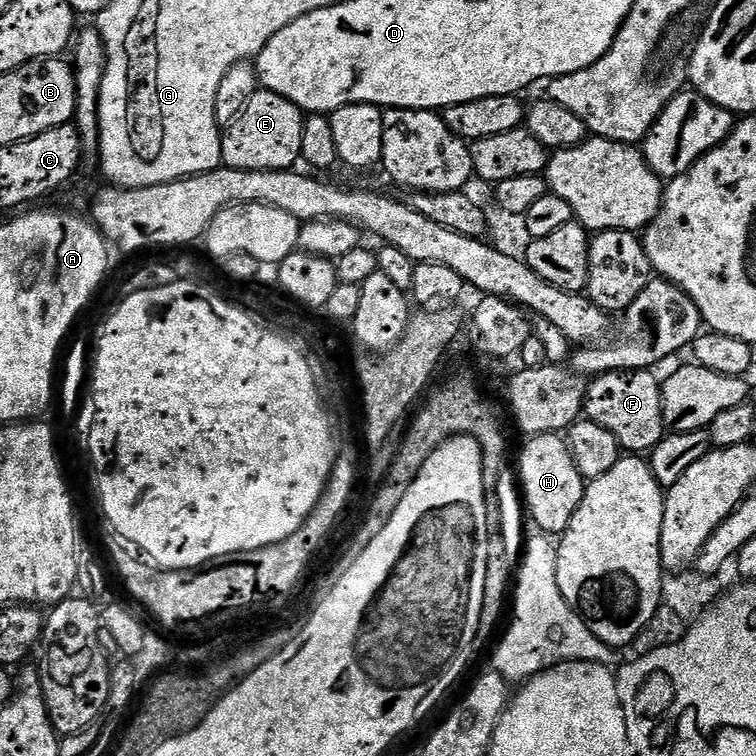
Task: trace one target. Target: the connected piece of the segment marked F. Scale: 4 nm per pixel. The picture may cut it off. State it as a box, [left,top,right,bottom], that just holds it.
[583,370,666,454]

